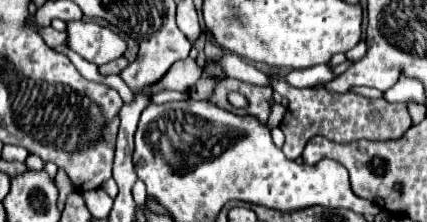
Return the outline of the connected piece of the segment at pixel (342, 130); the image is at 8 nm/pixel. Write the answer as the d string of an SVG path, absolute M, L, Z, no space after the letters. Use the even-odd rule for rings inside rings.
M273 75L273 89L289 99L287 113L281 121L281 129L285 133L283 153L289 159L299 159L307 141L315 135L323 135L335 143L351 143L351 141L391 141L401 139L405 131L411 127L411 115L405 103L389 103L385 99L367 99L357 93L335 93L323 89L323 85L297 89L291 87L278 75Z

